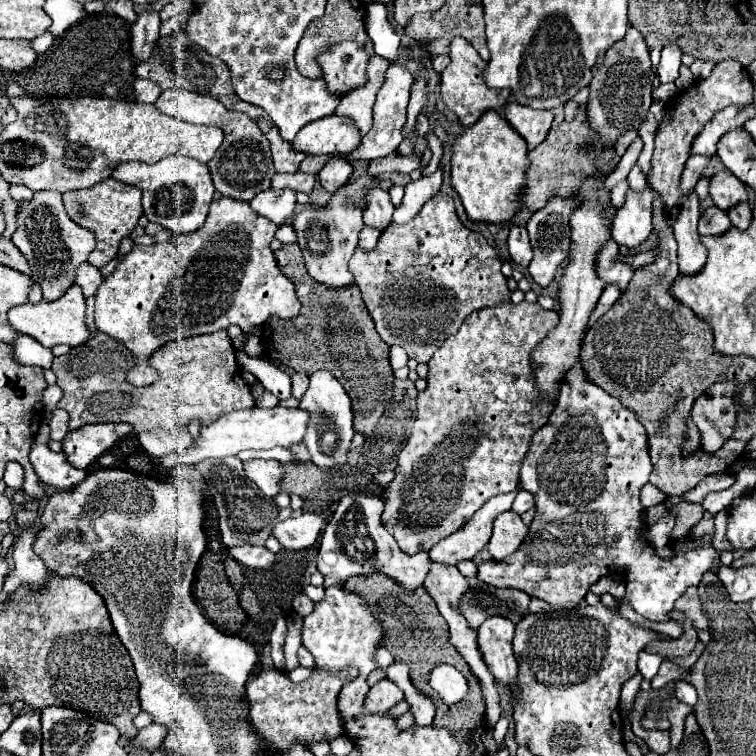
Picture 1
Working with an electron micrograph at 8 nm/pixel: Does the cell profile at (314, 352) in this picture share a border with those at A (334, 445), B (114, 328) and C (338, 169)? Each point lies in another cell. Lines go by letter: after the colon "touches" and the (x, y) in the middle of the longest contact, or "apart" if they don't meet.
A: touches (334, 377)
B: touches (295, 290)
C: apart

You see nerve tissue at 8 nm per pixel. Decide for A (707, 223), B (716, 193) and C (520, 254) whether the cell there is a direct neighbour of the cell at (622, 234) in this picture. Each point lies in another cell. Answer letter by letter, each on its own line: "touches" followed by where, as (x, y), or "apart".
A: apart
B: apart
C: apart

